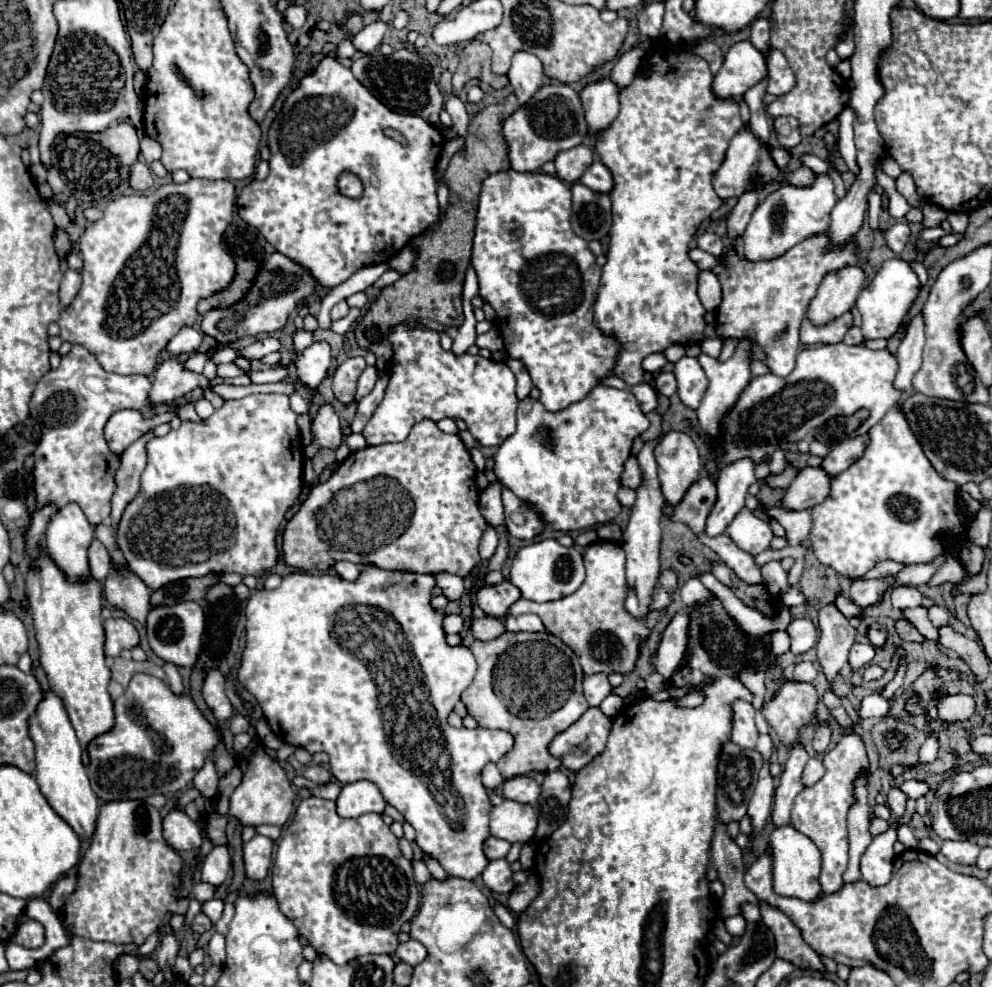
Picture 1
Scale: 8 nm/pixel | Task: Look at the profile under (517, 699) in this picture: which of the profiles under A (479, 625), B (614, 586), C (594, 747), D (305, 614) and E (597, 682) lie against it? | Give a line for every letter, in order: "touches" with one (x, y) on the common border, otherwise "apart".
A: touches (492, 639)
B: touches (569, 647)
C: touches (561, 732)
D: touches (504, 730)
E: touches (583, 692)

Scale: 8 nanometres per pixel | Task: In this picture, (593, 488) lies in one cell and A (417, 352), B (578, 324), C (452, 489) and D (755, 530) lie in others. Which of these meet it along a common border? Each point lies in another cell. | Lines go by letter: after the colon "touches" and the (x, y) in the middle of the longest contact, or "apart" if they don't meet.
A: touches (515, 427)
B: touches (569, 404)
C: apart
D: apart

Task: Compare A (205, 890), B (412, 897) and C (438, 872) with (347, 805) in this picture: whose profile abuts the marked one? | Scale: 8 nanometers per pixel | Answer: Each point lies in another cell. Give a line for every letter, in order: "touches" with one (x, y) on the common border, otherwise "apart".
A: apart
B: touches (353, 817)
C: apart

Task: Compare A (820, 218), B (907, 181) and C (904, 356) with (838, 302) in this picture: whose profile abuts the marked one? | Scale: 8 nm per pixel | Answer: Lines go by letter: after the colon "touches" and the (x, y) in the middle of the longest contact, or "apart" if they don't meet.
A: apart
B: apart
C: apart

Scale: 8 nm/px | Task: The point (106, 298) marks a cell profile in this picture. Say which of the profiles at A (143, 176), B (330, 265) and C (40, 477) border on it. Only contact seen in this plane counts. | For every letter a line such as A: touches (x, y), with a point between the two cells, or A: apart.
A: touches (144, 192)
B: touches (235, 204)
C: touches (104, 368)

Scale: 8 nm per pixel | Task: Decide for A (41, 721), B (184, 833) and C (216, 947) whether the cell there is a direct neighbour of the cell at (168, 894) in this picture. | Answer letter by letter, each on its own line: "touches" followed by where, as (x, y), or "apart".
A: touches (95, 821)
B: touches (165, 840)
C: apart

